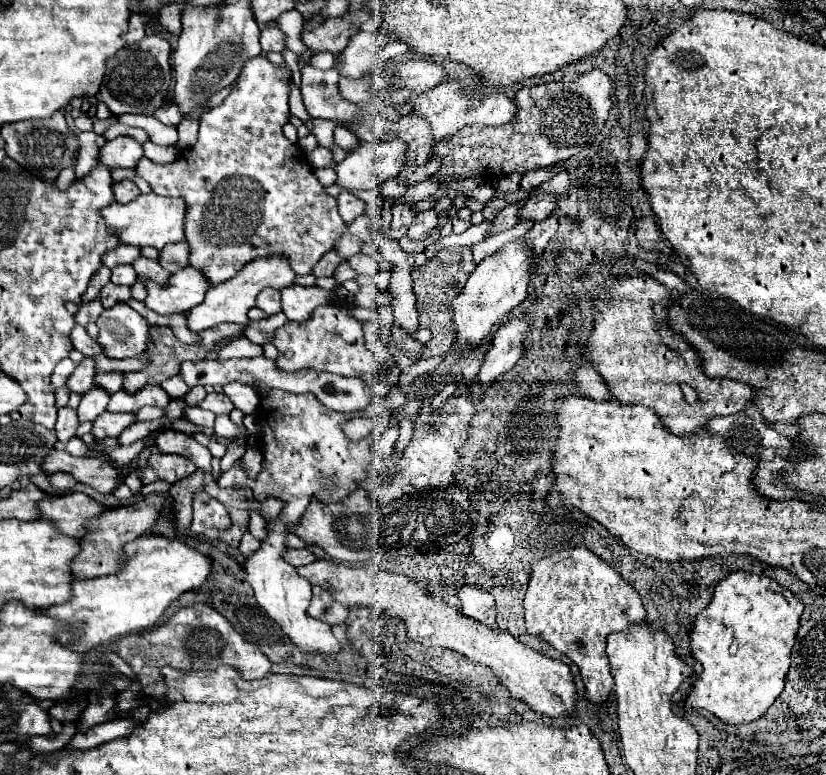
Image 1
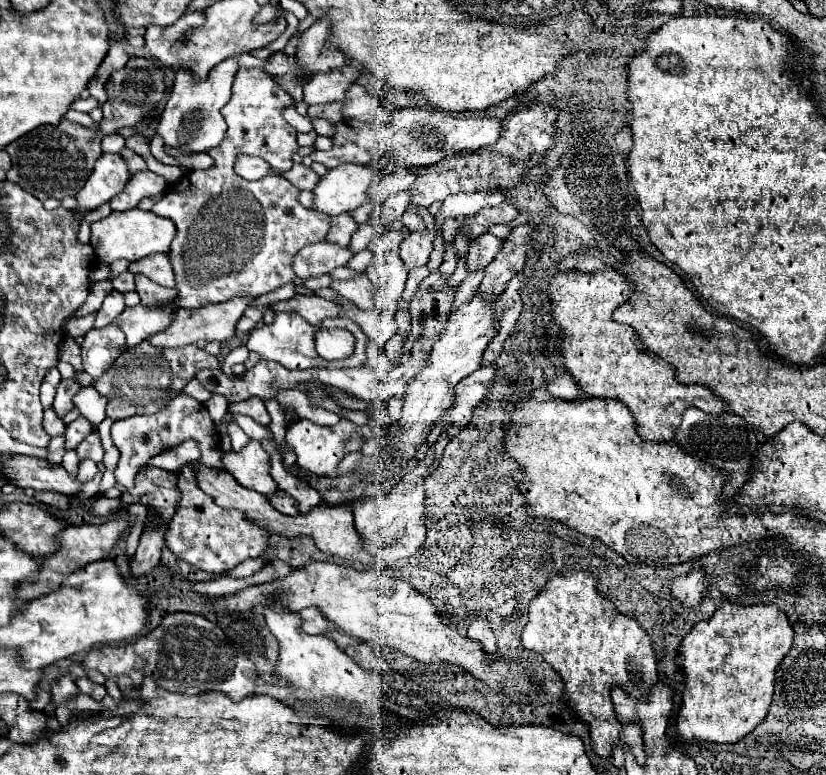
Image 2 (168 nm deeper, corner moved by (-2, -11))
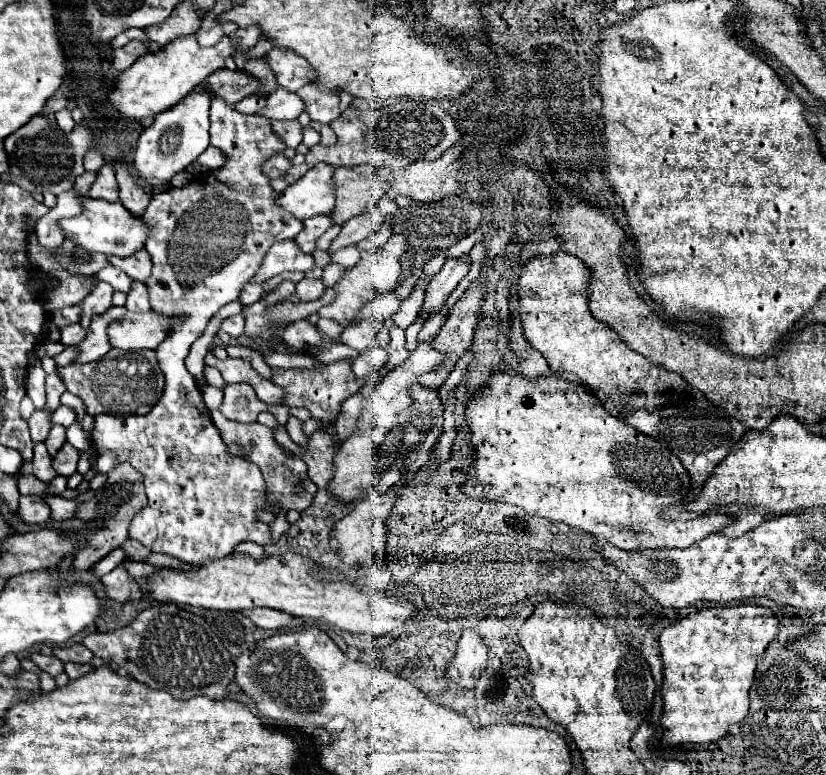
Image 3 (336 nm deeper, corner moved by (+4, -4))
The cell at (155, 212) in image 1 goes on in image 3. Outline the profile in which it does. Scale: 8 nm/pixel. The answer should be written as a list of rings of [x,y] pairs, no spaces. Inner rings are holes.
[[[85,200],[85,210],[75,218],[61,220],[61,228],[69,240],[87,250],[89,254],[101,252],[105,256],[131,256],[133,252],[145,248],[145,240],[149,236],[149,224],[145,224],[143,216],[129,212],[121,202],[107,200]]]

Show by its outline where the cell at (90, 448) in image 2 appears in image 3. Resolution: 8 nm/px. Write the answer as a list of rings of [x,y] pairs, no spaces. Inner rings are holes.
[[[69,442],[57,452],[55,456],[55,470],[61,474],[61,476],[71,476],[77,472],[77,462],[79,462],[79,450],[73,448]]]

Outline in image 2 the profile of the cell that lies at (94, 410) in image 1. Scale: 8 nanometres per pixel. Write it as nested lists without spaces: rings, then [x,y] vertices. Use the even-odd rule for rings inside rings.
[[[77,417],[65,429],[65,449],[75,449],[79,445],[79,441],[83,441],[87,437],[87,433],[91,433],[91,425],[87,423],[85,417]]]

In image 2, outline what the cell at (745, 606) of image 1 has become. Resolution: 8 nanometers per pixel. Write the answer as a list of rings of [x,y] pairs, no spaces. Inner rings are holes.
[[[725,601],[719,609],[721,613],[713,615],[707,619],[707,621],[699,621],[681,641],[679,645],[679,653],[683,655],[683,675],[685,675],[685,691],[683,691],[683,705],[681,705],[681,711],[677,715],[677,735],[691,735],[689,739],[703,739],[703,741],[713,741],[713,743],[735,743],[739,739],[743,739],[747,733],[751,733],[767,715],[767,707],[771,705],[771,699],[773,699],[773,681],[775,681],[775,669],[777,669],[777,659],[779,657],[785,657],[791,649],[791,641],[793,641],[793,629],[791,629],[791,623],[787,619],[787,615],[773,603],[769,605],[735,605],[735,603],[729,603]]]

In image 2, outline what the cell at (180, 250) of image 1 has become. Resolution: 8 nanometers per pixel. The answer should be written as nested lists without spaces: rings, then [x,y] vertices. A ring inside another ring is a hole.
[[[159,253],[159,255],[147,255],[145,259],[133,261],[129,265],[131,273],[141,273],[145,277],[149,277],[151,281],[163,285],[163,287],[175,287],[175,275],[171,269],[171,263],[167,259],[167,253]]]

